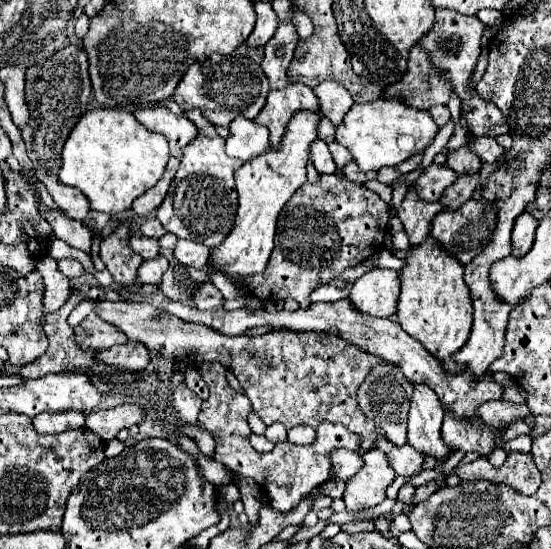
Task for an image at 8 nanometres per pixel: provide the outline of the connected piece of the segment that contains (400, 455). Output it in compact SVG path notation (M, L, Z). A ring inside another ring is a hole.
M381 435L381 437L375 441L375 447L381 449L381 451L387 455L387 459L389 459L389 463L391 463L391 467L395 469L397 475L411 477L411 475L415 475L417 471L421 471L423 455L421 455L417 449L413 449L409 443L405 443L405 445L399 447L399 445L393 445L391 441L387 441L385 435Z

